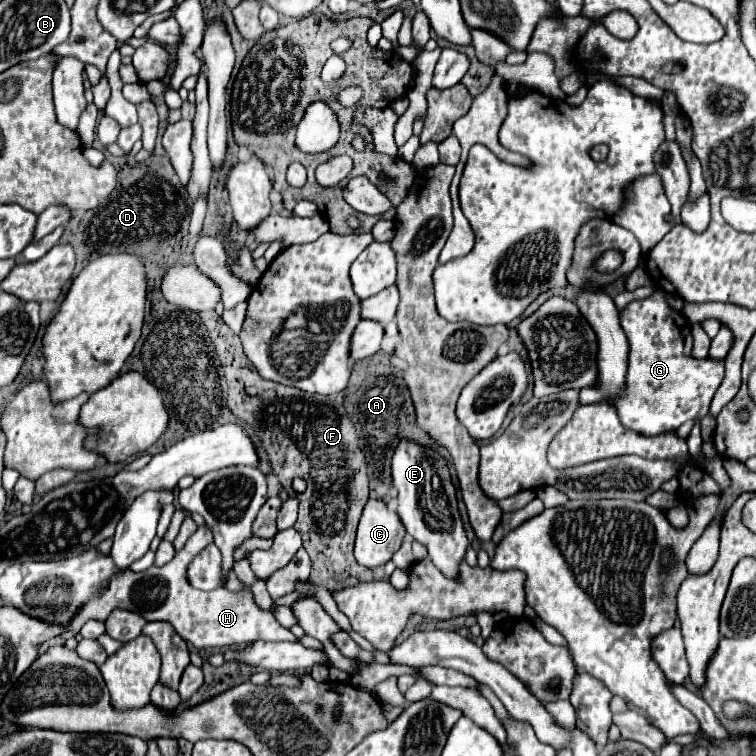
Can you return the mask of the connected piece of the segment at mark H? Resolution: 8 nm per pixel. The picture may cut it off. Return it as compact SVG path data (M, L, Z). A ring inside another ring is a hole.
M201 525L185 543L181 551L175 553L175 557L163 565L163 567L149 567L147 571L133 573L125 571L121 575L115 575L111 579L109 589L103 591L103 595L93 597L73 619L69 631L79 631L89 619L105 621L113 609L127 609L133 611L147 621L167 621L173 625L173 629L189 643L193 643L197 649L223 649L239 643L251 643L251 641L297 641L297 637L281 627L271 611L263 611L255 605L253 595L239 591L231 593L227 589L213 589L213 591L199 591L189 585L185 571L189 561L205 549L209 543L213 543L213 533L207 525Z

